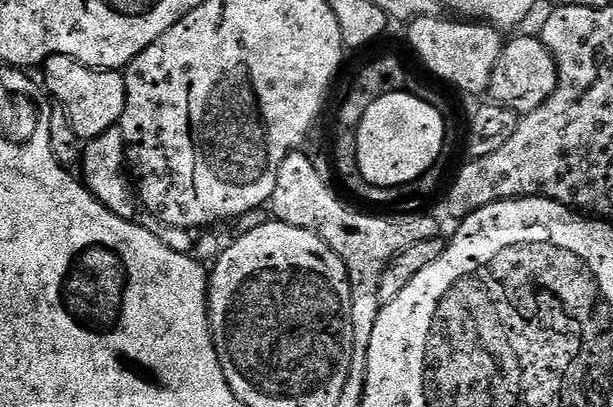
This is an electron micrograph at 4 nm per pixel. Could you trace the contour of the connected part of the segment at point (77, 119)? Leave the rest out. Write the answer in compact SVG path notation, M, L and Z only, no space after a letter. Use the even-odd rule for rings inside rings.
M53 55L41 66L43 81L49 92L55 96L54 104L69 115L69 123L73 123L73 131L84 143L92 141L97 135L105 135L105 131L116 128L125 111L125 79L119 71L90 69L80 61L65 55Z

